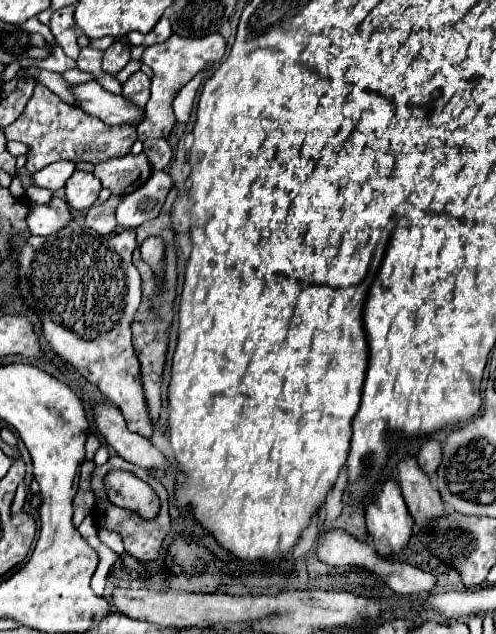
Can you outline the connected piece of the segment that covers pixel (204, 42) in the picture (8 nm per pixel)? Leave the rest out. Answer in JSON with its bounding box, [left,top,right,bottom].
[128,17,226,141]

